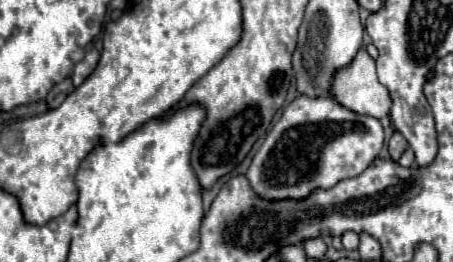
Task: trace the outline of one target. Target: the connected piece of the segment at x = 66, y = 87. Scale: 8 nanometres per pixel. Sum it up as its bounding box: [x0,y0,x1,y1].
[45,77,75,109]

